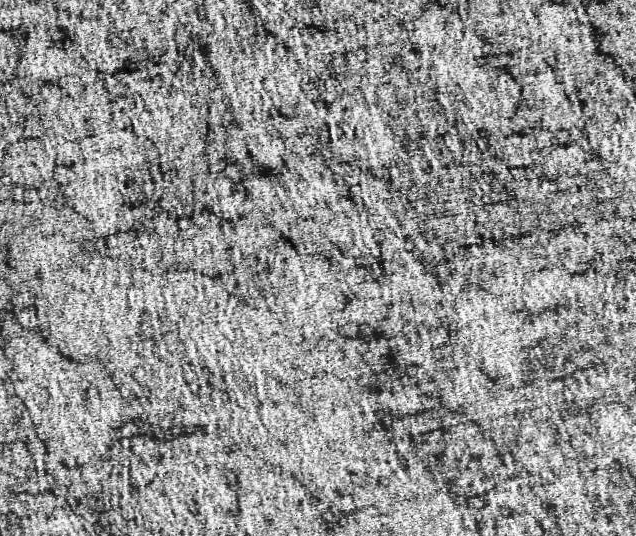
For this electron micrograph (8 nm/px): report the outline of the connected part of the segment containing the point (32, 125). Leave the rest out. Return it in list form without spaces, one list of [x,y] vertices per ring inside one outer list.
[[[29,115],[25,119],[25,127],[23,127],[23,137],[29,137],[29,139],[43,139],[45,133],[43,133],[43,125],[39,123],[37,117]]]

